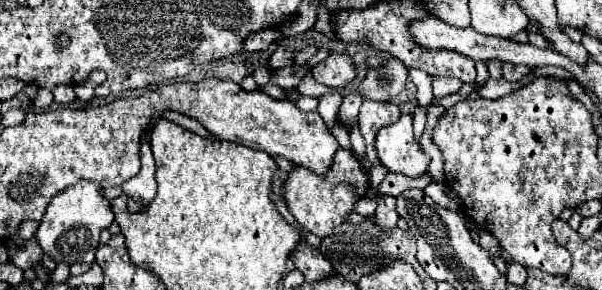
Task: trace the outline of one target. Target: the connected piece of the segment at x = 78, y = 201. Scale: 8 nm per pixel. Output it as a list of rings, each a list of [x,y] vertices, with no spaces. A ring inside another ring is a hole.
[[[82,180],[82,182],[68,186],[64,192],[56,194],[50,200],[46,214],[38,226],[36,240],[40,242],[40,248],[46,254],[50,254],[56,262],[66,262],[66,264],[88,262],[88,264],[92,264],[96,250],[98,250],[100,232],[110,228],[112,222],[114,222],[112,204],[110,204],[110,200],[106,200],[102,186]]]

